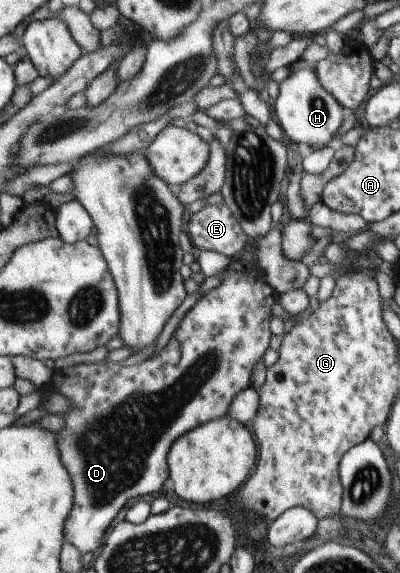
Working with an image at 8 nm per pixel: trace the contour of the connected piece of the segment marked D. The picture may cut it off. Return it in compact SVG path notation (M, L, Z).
M229 258L229 265L222 274L221 283L212 290L205 293L201 299L199 299L191 309L189 309L186 315L181 319L177 329L171 335L169 343L151 359L146 358L141 363L135 363L131 367L127 365L120 365L119 363L113 363L110 358L106 358L100 363L77 364L76 366L67 366L66 368L54 370L53 377L51 377L50 385L48 386L48 392L61 393L63 397L67 397L71 401L71 407L67 413L64 413L63 419L65 419L65 425L63 425L63 433L57 441L57 449L61 453L61 463L63 467L67 469L69 477L71 477L71 483L73 483L73 507L65 519L65 525L63 525L63 537L65 542L75 545L81 553L92 553L101 545L103 535L105 531L110 527L111 521L115 518L117 513L124 507L127 501L133 497L139 497L139 495L151 495L151 493L157 493L163 483L168 478L168 465L167 455L173 445L173 441L177 441L181 435L185 435L187 431L195 429L195 425L201 425L201 423L207 423L207 421L213 421L219 417L223 417L225 413L229 411L229 405L231 401L235 399L235 395L241 393L244 389L249 388L251 379L251 373L253 373L254 366L260 359L263 359L265 351L269 349L271 330L269 329L269 322L271 321L271 307L277 300L277 295L274 289L266 281L266 277L262 269L254 264L247 263L235 258Z

